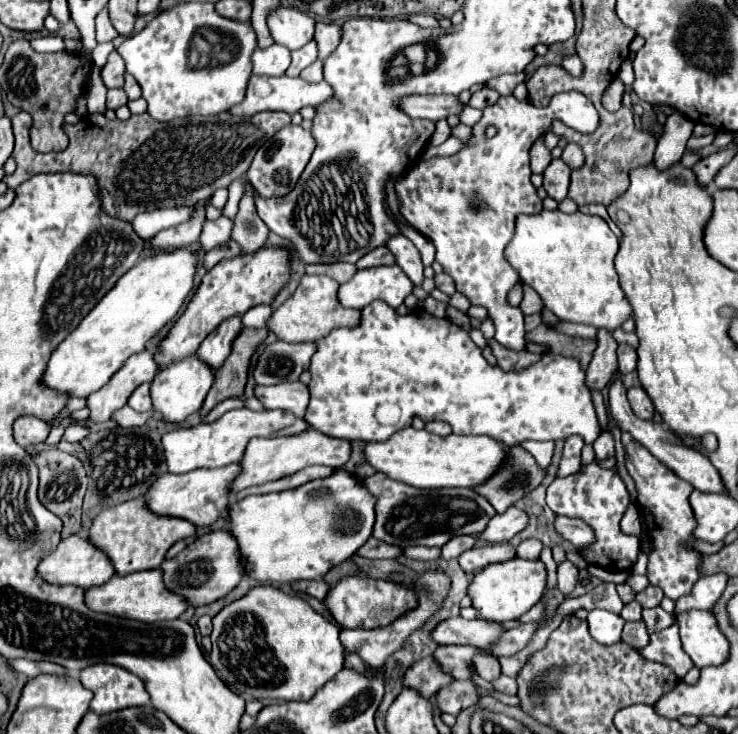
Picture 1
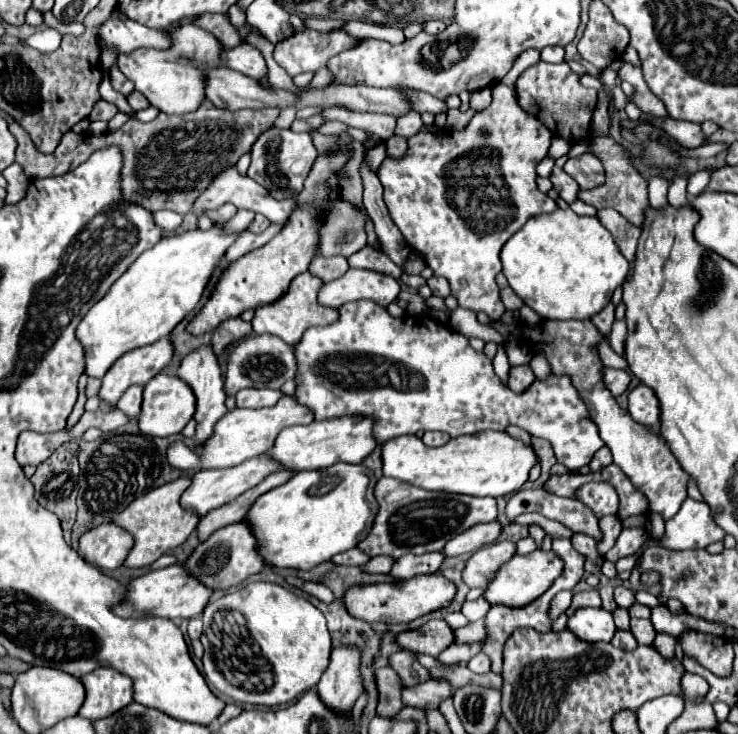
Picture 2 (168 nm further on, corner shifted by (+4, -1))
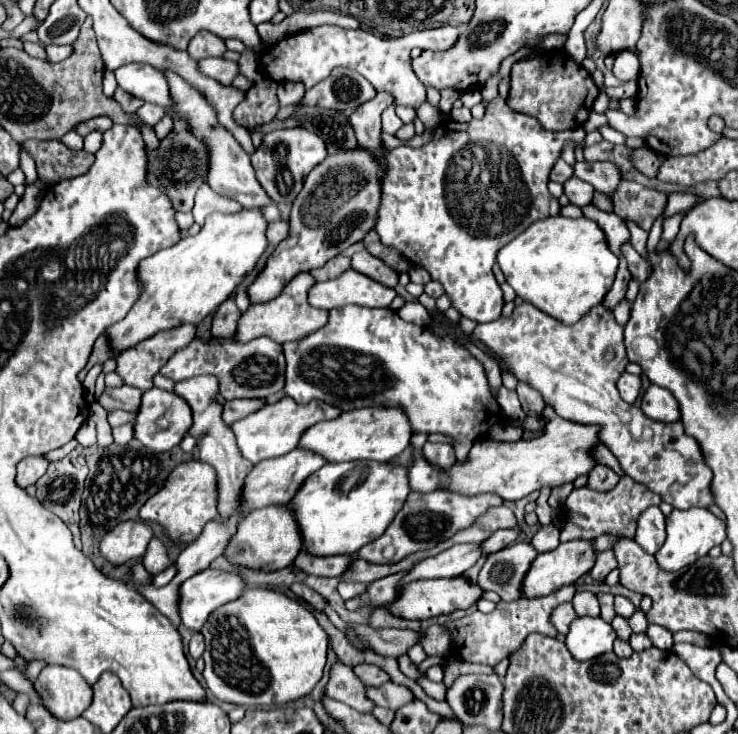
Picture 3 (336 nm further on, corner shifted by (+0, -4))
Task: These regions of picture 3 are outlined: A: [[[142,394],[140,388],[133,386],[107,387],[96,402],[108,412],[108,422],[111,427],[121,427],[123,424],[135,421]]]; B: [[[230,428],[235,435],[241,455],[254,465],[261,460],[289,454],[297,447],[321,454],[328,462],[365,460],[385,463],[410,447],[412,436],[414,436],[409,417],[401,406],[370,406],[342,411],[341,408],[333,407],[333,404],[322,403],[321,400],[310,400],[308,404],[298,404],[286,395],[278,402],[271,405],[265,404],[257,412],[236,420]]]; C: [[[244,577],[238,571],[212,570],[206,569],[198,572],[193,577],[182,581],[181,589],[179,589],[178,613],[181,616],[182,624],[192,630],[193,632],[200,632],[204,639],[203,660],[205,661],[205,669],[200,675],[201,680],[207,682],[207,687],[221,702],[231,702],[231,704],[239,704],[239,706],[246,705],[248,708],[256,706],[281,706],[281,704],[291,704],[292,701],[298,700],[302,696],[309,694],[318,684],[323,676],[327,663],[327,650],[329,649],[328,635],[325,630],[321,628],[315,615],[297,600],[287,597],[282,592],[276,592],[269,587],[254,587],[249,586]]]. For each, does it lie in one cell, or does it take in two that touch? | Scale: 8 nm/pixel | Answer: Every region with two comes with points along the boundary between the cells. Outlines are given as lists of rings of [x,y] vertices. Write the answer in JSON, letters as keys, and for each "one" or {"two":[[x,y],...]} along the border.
{"A":{"two":[[136,412],[114,409],[108,413]]},"B":{"two":[[342,411],[332,419],[318,421],[311,425],[300,436],[298,446]]},"C":{"two":[[249,586],[237,599],[217,607],[206,618],[200,631]]}}

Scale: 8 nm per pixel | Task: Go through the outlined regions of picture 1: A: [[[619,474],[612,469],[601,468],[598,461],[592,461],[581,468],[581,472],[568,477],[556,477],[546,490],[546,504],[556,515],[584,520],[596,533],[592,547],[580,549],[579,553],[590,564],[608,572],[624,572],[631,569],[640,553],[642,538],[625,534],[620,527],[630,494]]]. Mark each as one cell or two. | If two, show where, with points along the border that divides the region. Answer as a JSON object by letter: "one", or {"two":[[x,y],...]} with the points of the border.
{"A":"one"}

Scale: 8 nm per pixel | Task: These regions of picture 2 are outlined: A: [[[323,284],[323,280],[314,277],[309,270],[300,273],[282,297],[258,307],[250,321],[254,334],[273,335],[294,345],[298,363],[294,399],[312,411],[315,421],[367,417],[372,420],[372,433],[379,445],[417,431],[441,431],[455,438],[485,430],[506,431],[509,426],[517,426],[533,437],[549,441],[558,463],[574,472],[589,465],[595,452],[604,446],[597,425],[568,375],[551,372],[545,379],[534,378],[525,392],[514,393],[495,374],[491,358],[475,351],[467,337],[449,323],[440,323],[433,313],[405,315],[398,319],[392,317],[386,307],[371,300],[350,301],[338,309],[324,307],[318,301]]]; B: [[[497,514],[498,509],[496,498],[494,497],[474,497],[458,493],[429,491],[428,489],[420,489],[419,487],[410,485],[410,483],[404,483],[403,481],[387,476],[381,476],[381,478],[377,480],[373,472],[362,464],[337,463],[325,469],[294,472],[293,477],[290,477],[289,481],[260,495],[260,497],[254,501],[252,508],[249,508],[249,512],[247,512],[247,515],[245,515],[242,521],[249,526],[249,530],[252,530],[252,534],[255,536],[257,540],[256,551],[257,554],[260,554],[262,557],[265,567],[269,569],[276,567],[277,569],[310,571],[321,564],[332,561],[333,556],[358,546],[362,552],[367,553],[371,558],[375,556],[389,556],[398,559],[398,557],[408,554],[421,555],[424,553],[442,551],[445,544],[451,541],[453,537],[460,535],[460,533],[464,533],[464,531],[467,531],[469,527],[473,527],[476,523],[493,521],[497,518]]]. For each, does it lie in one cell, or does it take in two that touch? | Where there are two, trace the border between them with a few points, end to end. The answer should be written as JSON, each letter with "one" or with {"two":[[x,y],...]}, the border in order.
{"A":{"two":[[338,309],[339,315],[336,320],[325,325],[311,326],[296,345]]},"B":{"two":[[377,480],[373,486],[374,498],[378,506],[377,512],[368,533],[358,545]]}}

